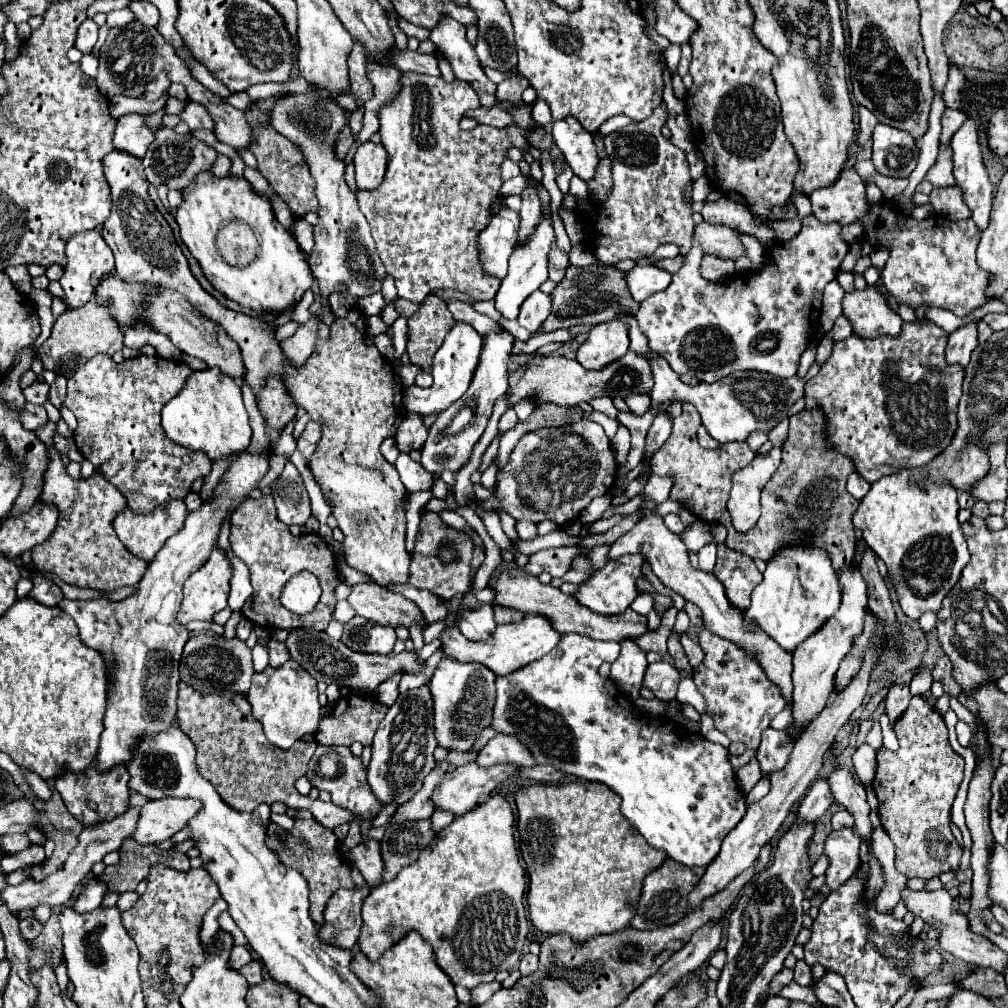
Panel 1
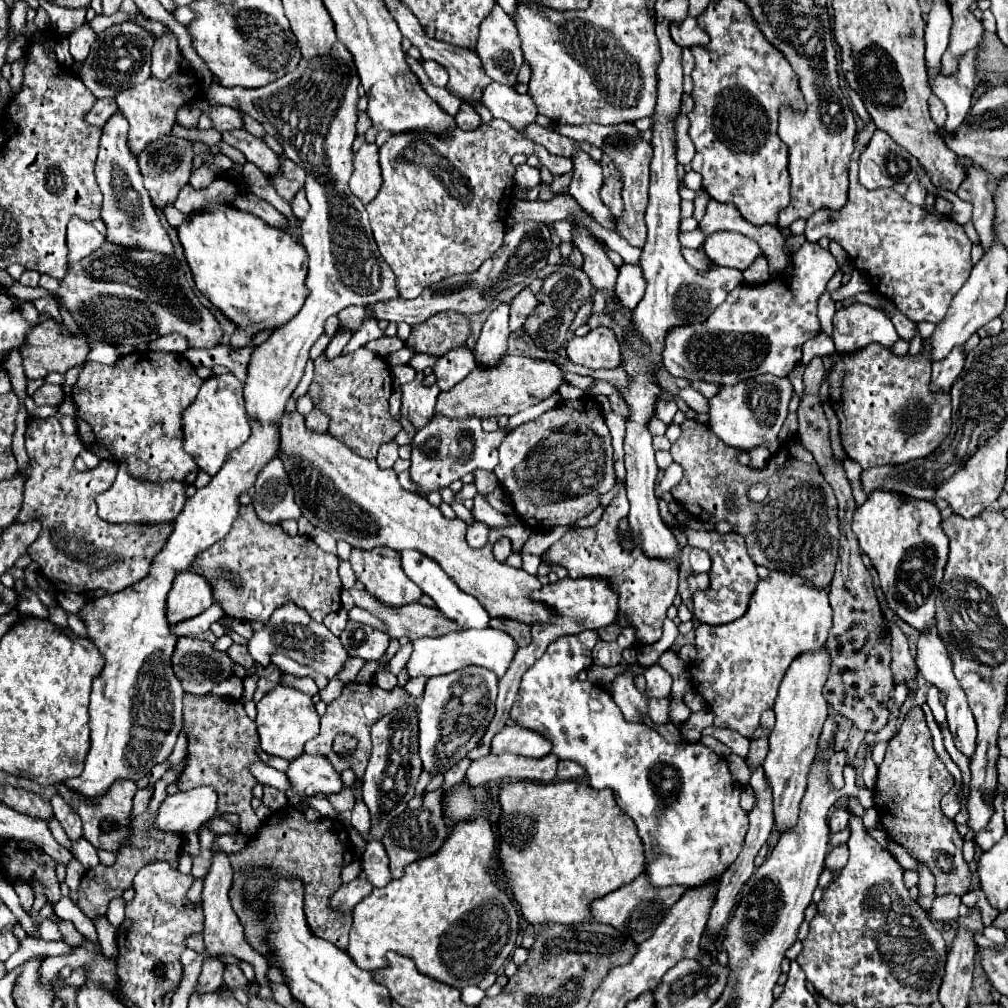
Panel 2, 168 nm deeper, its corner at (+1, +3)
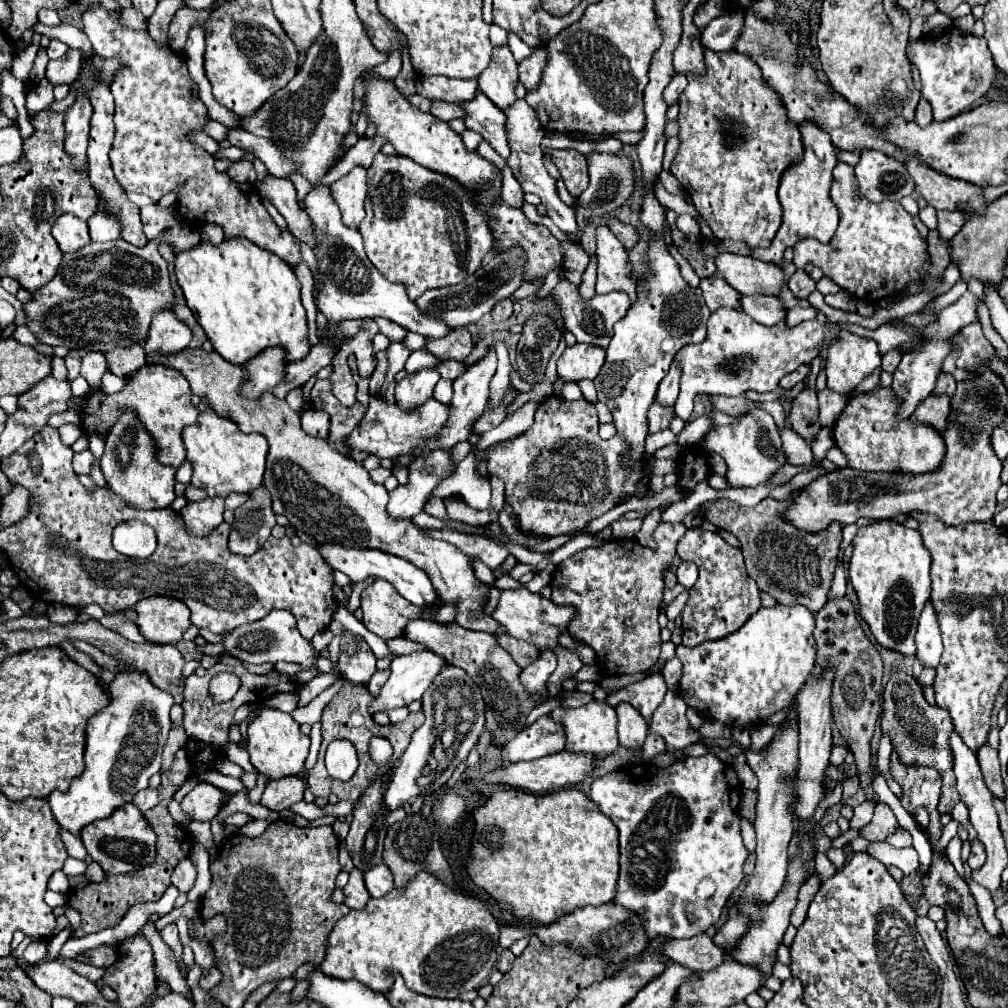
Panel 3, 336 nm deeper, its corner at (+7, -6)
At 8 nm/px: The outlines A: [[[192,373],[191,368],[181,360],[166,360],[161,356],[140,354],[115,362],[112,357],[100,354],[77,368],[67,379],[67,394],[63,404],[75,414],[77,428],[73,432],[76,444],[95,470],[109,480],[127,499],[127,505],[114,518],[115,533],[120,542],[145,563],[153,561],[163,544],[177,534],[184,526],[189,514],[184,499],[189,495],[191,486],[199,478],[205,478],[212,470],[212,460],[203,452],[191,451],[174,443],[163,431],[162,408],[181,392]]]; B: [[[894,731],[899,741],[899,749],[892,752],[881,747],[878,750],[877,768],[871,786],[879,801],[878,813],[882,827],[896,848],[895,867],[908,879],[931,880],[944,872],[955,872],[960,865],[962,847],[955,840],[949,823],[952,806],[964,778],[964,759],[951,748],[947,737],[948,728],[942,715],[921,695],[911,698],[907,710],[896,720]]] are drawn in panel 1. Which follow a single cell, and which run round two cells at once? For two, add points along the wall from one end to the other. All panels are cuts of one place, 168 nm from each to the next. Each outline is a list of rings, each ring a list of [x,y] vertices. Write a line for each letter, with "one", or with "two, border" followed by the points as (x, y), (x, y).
A: two, border (183, 499), (171, 499), (146, 513), (134, 512), (127, 507)
B: one

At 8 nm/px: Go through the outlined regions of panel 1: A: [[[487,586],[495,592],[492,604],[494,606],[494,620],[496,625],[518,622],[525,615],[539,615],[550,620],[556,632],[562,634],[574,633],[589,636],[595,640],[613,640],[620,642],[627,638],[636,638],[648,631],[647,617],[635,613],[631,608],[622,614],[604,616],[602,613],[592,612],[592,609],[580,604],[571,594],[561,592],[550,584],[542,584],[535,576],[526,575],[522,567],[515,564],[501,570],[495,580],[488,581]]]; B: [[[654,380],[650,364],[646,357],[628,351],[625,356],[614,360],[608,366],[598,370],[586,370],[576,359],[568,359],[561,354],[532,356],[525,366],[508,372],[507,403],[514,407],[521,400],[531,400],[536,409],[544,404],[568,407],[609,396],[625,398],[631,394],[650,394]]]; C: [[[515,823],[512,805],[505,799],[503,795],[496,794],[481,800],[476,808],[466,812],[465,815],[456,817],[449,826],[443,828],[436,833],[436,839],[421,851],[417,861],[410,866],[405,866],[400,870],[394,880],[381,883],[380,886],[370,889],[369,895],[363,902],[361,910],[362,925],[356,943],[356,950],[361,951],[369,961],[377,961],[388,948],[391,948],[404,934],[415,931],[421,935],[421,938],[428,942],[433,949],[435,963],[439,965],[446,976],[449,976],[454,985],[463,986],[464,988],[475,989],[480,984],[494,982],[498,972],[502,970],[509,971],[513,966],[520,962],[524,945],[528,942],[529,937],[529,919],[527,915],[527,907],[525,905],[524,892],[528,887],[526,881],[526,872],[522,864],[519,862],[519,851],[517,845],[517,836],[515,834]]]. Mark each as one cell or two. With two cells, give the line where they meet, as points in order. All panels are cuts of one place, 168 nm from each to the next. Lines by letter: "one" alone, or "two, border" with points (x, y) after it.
A: two, border (495, 605), (515, 609), (524, 615)
B: one
C: one

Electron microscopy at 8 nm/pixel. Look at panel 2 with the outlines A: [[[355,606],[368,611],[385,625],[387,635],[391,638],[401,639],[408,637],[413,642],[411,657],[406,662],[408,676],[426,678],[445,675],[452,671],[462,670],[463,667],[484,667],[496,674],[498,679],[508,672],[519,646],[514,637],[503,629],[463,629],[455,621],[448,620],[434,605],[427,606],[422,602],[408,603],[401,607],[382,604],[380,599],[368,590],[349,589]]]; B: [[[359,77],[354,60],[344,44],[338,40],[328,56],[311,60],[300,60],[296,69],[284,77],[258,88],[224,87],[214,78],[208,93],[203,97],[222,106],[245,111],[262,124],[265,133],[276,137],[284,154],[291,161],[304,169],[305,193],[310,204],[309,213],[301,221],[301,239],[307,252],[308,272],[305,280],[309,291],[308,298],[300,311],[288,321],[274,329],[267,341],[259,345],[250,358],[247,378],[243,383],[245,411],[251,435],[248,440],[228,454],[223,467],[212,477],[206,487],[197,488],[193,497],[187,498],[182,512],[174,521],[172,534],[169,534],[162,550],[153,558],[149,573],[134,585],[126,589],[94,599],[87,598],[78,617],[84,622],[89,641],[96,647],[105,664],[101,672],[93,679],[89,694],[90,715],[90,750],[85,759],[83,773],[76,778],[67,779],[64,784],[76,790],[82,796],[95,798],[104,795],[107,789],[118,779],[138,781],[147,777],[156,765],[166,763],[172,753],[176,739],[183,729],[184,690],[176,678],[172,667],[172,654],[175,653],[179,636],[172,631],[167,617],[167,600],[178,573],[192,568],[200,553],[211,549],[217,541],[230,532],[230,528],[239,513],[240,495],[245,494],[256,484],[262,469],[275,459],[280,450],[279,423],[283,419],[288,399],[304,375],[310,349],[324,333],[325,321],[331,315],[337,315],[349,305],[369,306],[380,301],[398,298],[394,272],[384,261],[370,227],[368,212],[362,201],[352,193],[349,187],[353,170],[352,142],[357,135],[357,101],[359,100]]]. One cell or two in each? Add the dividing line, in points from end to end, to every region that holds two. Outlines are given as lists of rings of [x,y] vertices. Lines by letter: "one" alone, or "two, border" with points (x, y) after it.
A: two, border (461, 629), (452, 629), (449, 632), (435, 636), (421, 636), (412, 641)
B: one

